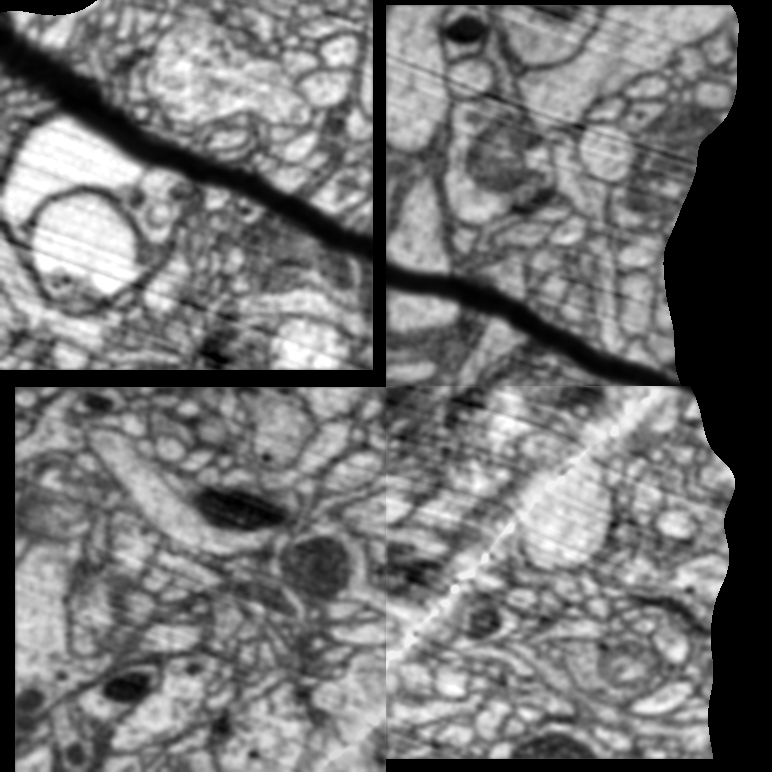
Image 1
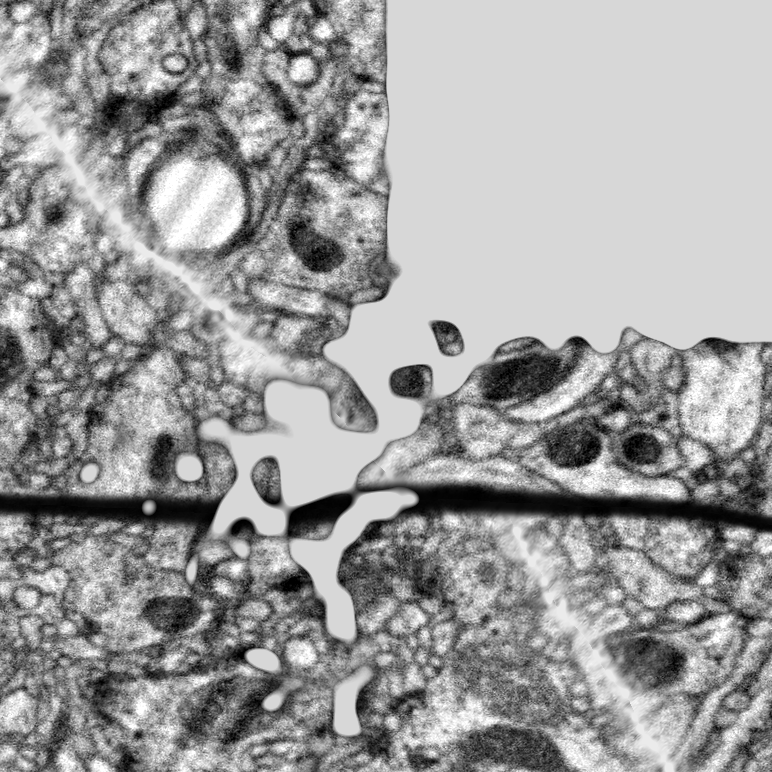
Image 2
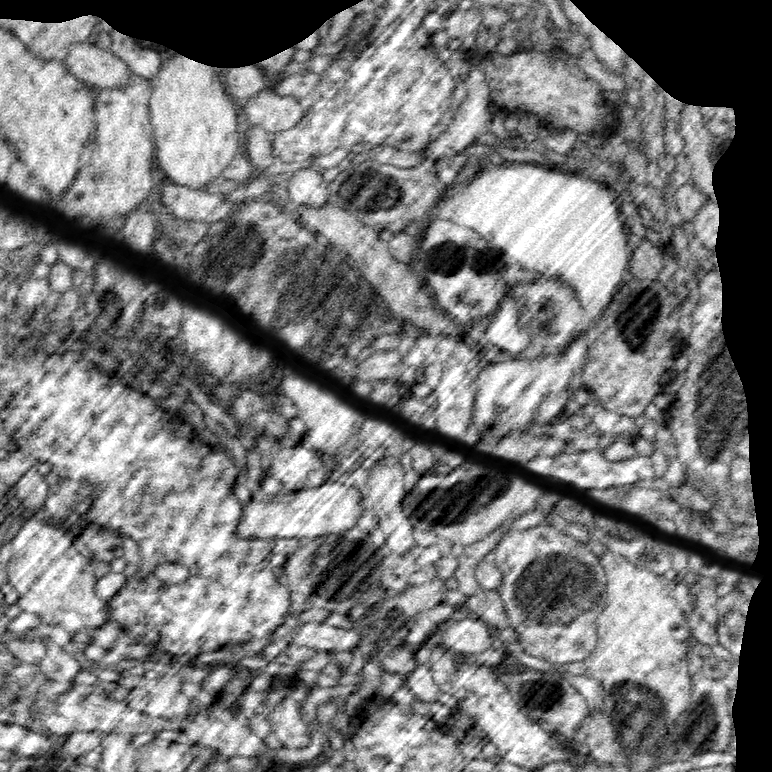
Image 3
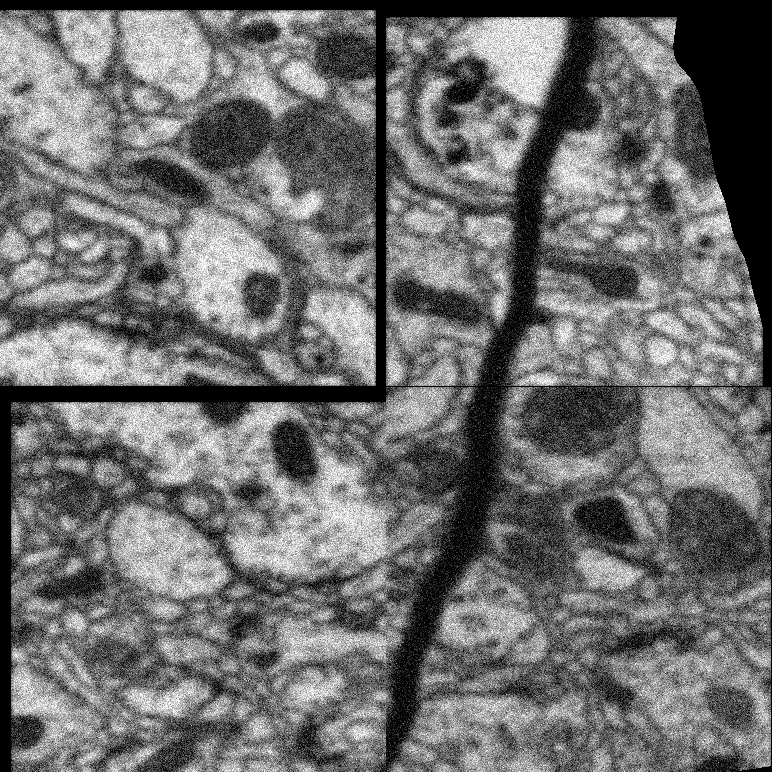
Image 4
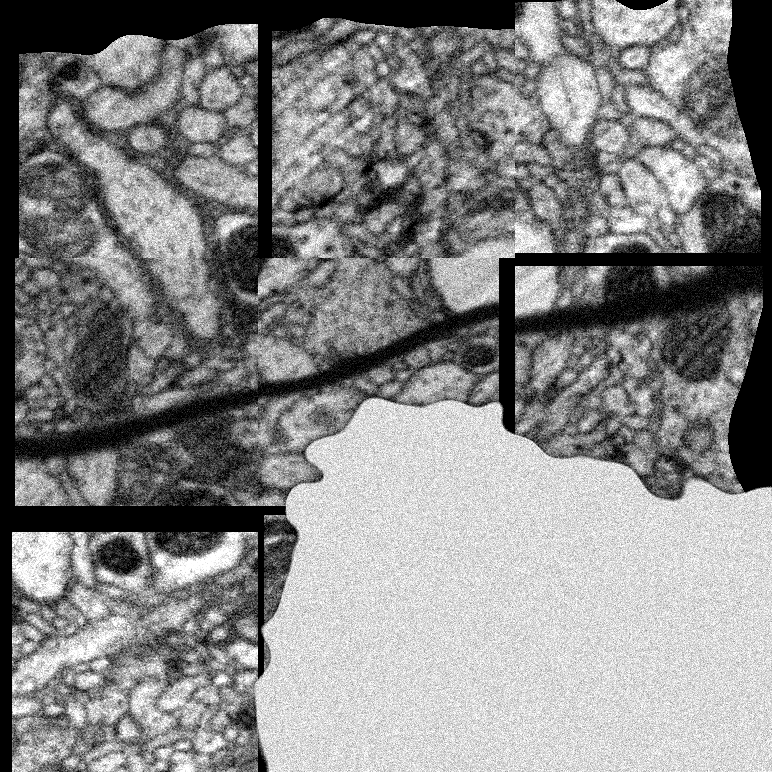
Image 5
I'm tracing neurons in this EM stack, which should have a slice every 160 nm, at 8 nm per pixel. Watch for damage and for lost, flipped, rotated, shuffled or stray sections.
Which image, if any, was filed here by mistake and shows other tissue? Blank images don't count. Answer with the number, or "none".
none

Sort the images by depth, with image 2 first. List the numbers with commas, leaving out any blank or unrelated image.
2, 5, 1, 3, 4

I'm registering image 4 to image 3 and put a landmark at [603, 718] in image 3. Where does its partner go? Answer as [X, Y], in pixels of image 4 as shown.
[661, 521]

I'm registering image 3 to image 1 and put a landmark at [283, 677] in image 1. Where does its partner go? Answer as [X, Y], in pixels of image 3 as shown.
[374, 677]

